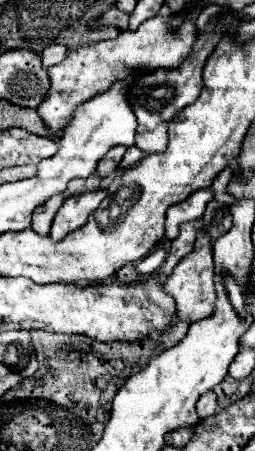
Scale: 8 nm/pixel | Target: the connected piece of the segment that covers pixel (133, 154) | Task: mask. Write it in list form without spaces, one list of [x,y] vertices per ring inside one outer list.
[[[135,146],[128,147],[117,170],[129,169],[132,165],[135,165],[141,158],[142,152],[137,147]]]

